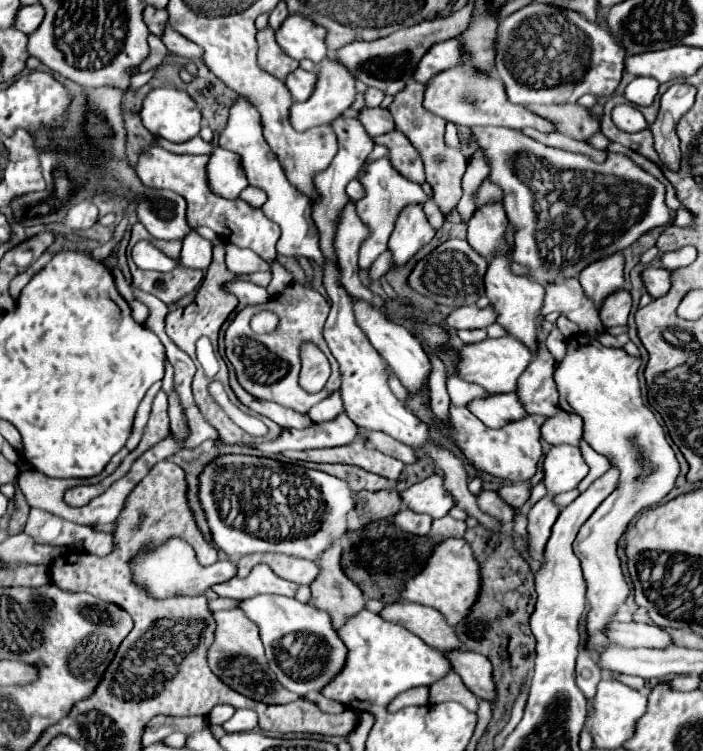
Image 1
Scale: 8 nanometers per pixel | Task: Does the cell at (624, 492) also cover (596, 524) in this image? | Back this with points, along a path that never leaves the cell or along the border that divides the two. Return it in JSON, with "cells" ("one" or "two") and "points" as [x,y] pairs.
{"cells":"one","points":[[607,523]]}

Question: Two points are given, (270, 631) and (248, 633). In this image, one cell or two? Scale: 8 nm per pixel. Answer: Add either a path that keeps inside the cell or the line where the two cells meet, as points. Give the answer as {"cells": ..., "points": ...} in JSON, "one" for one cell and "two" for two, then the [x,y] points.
{"cells":"two","points":[[239,607],[244,611],[244,614],[247,614],[248,618],[251,618],[258,625],[270,670],[276,674],[278,682],[282,685]]}

